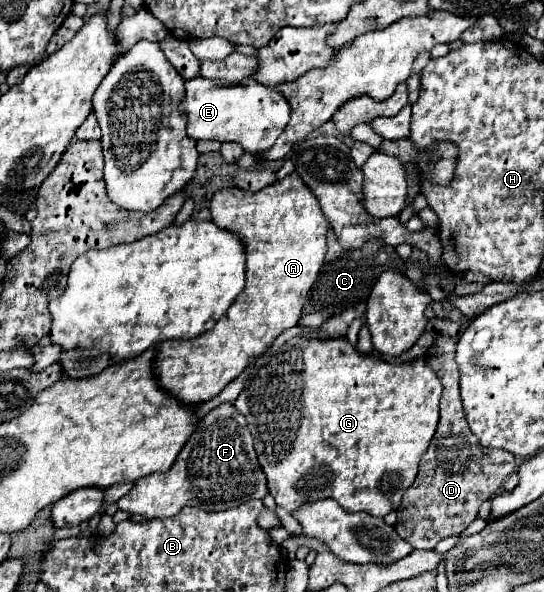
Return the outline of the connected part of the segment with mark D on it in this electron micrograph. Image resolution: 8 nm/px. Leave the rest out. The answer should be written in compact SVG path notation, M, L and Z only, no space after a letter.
M437 335L435 343L425 353L425 361L443 385L441 419L429 449L421 457L417 479L403 495L395 523L401 539L409 541L415 549L435 549L441 539L465 531L477 517L479 505L497 495L505 479L517 467L515 457L509 455L509 451L483 449L477 443L477 437L471 433L459 397L459 367L455 363L455 345L457 339L449 335Z

